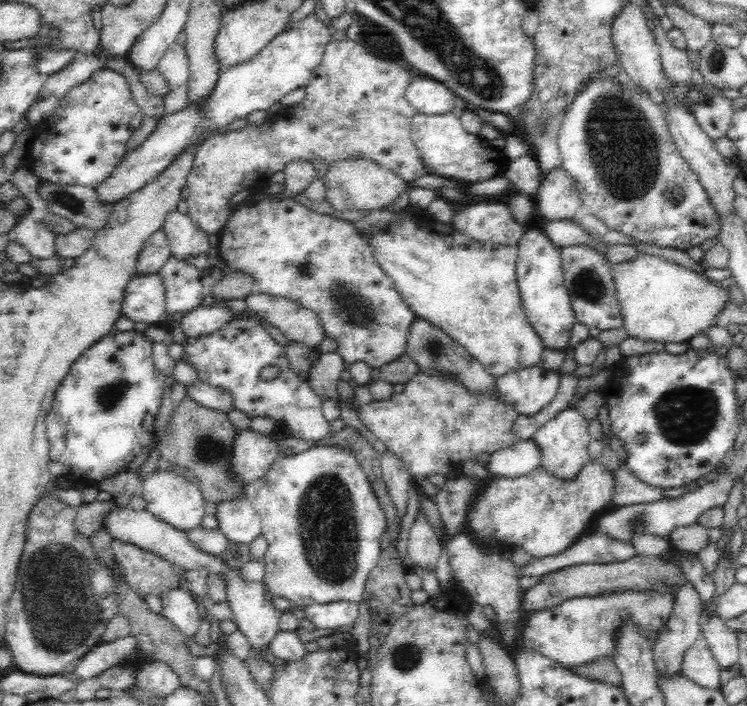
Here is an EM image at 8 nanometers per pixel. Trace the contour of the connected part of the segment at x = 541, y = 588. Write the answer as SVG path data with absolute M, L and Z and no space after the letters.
M634 555L628 560L611 563L582 563L570 565L538 578L531 588L524 590L521 596L521 608L524 613L528 610L538 611L551 609L569 598L584 596L604 596L622 590L645 591L656 583L664 581L679 589L685 583L683 572L675 564L666 562L656 556Z

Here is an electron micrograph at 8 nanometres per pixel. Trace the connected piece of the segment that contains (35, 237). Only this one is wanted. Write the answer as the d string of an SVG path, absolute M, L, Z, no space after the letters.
M30 212L23 215L8 233L8 237L12 241L22 244L30 256L37 259L47 259L56 256L56 236L54 232L46 229L42 222L32 218Z

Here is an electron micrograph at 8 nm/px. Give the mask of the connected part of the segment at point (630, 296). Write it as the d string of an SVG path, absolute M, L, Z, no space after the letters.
M642 254L636 260L614 264L611 268L623 327L628 337L644 342L689 341L714 326L716 316L730 300L730 292L719 282L712 282L662 257Z

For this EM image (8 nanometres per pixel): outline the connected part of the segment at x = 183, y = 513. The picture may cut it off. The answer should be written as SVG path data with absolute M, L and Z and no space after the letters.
M172 467L164 471L156 471L148 478L144 478L142 482L141 494L146 501L146 510L155 514L160 520L167 522L183 531L201 526L204 514L204 504L201 490L196 484L192 484L190 480L186 480L184 476L176 474Z

